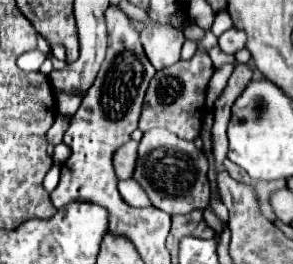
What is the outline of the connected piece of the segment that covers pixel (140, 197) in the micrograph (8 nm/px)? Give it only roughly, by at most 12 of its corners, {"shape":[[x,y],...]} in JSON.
{"shape":[[135,179],[119,181],[119,193],[131,207],[149,207]]}

